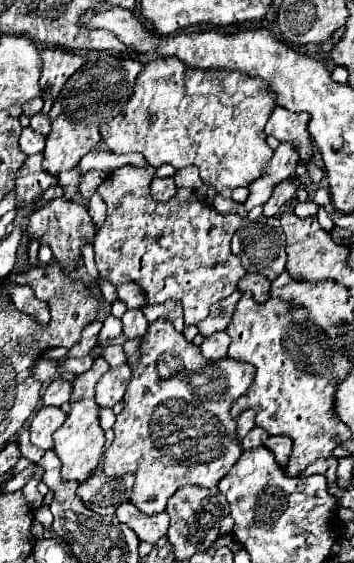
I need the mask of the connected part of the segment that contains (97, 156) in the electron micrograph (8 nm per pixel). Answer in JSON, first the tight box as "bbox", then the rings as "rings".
{"bbox":[80,149,148,175],"rings":[[[94,149],[80,161],[82,175],[90,169],[100,169],[100,171],[112,173],[112,169],[120,169],[120,165],[148,165],[148,163],[144,161],[144,155],[140,155],[140,153],[116,155],[106,149]]]}

